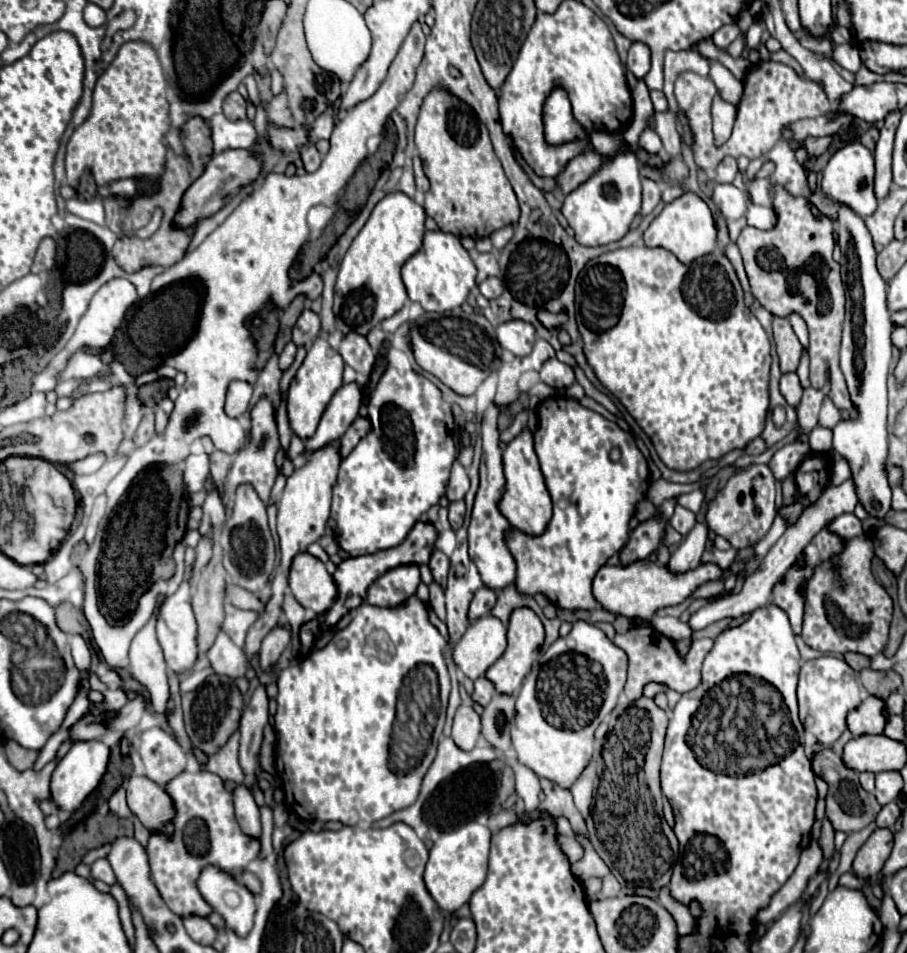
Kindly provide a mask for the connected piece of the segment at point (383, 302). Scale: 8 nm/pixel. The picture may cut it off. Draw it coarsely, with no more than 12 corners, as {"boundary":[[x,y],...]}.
{"boundary":[[377,202],[349,246],[333,312],[365,336],[405,306],[401,266],[421,248],[425,208]]}

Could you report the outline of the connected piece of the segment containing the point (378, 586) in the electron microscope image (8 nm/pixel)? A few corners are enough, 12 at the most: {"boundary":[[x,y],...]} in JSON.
{"boundary":[[397,566],[371,584],[367,602],[393,608],[413,596],[417,566]]}

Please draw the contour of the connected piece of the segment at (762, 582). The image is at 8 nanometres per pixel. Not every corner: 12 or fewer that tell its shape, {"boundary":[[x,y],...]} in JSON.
{"boundary":[[853,480],[805,506],[743,590],[699,608],[693,632],[769,604],[777,580],[829,520],[853,512]]}

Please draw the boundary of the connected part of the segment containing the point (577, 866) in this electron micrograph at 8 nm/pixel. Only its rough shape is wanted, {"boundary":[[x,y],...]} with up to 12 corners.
{"boundary":[[575,835],[583,846],[581,860],[571,865],[580,881],[603,878],[610,869],[596,853],[589,839]]}

